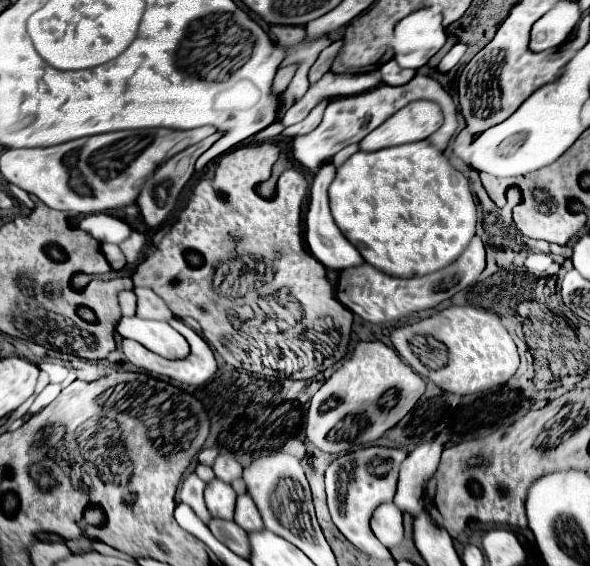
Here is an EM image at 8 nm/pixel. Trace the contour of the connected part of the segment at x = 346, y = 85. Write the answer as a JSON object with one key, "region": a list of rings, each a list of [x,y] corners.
{"region":[[[373,70],[367,74],[335,74],[327,72],[318,82],[311,84],[307,94],[297,100],[281,118],[281,124],[293,126],[309,116],[309,112],[323,100],[359,94],[381,84],[381,72]]]}

